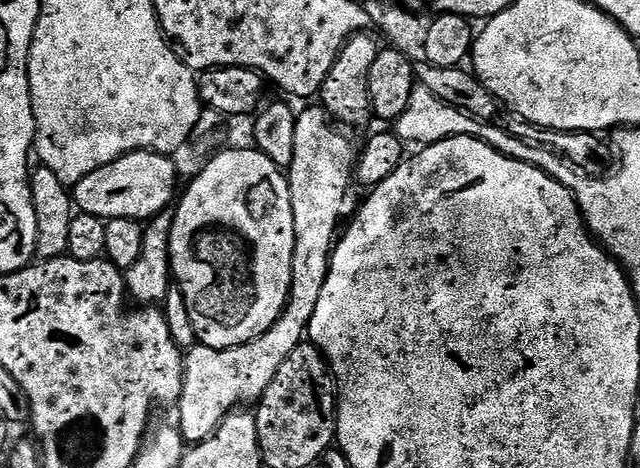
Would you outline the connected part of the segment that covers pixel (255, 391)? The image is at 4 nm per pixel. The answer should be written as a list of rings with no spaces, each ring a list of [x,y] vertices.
[[[315,106],[306,108],[304,112],[301,110],[296,116],[294,157],[286,169],[290,185],[290,206],[294,208],[294,261],[288,303],[276,324],[254,341],[225,351],[197,345],[187,352],[184,360],[184,388],[178,404],[180,410],[178,426],[185,444],[195,445],[212,438],[214,432],[229,415],[243,408],[240,407],[243,403],[255,404],[263,397],[270,381],[274,381],[274,373],[282,369],[282,361],[286,361],[286,357],[294,353],[297,345],[305,342],[310,317],[314,317],[314,309],[318,309],[318,297],[322,297],[322,285],[326,285],[328,271],[332,268],[332,252],[338,242],[338,232],[341,230],[340,218],[343,217],[344,206],[348,203],[348,190],[354,187],[354,168],[358,151],[355,146],[352,148],[351,141],[339,131],[341,128],[323,106]]]

